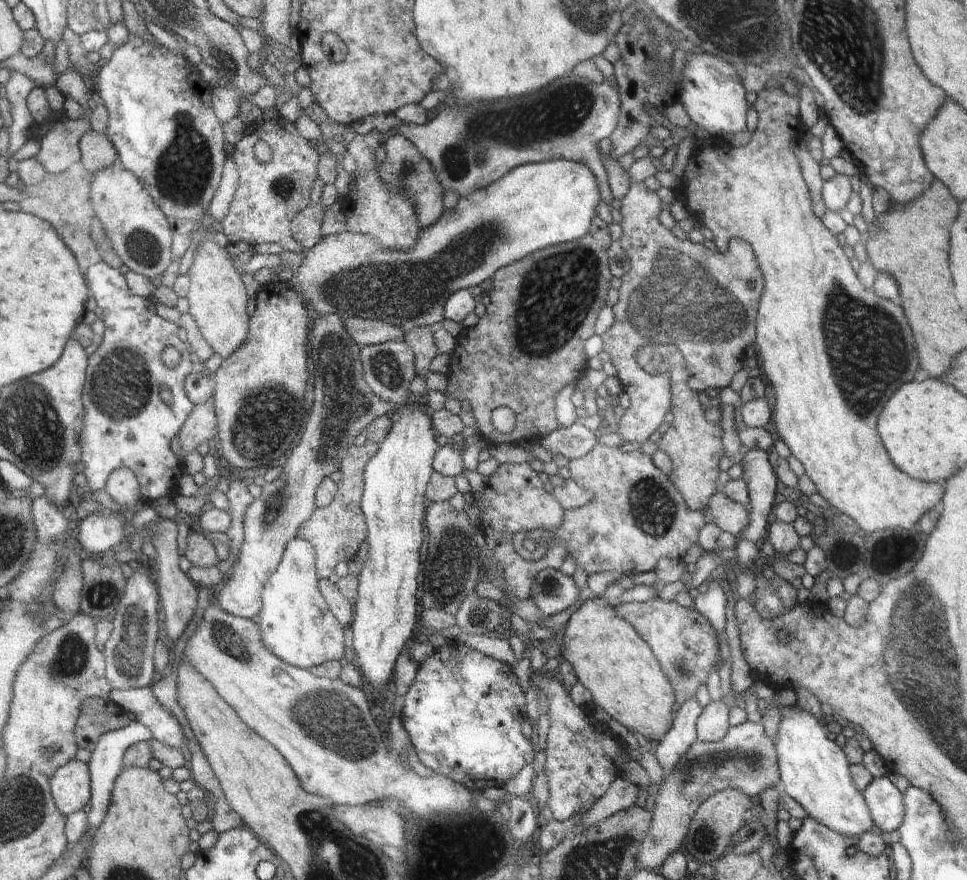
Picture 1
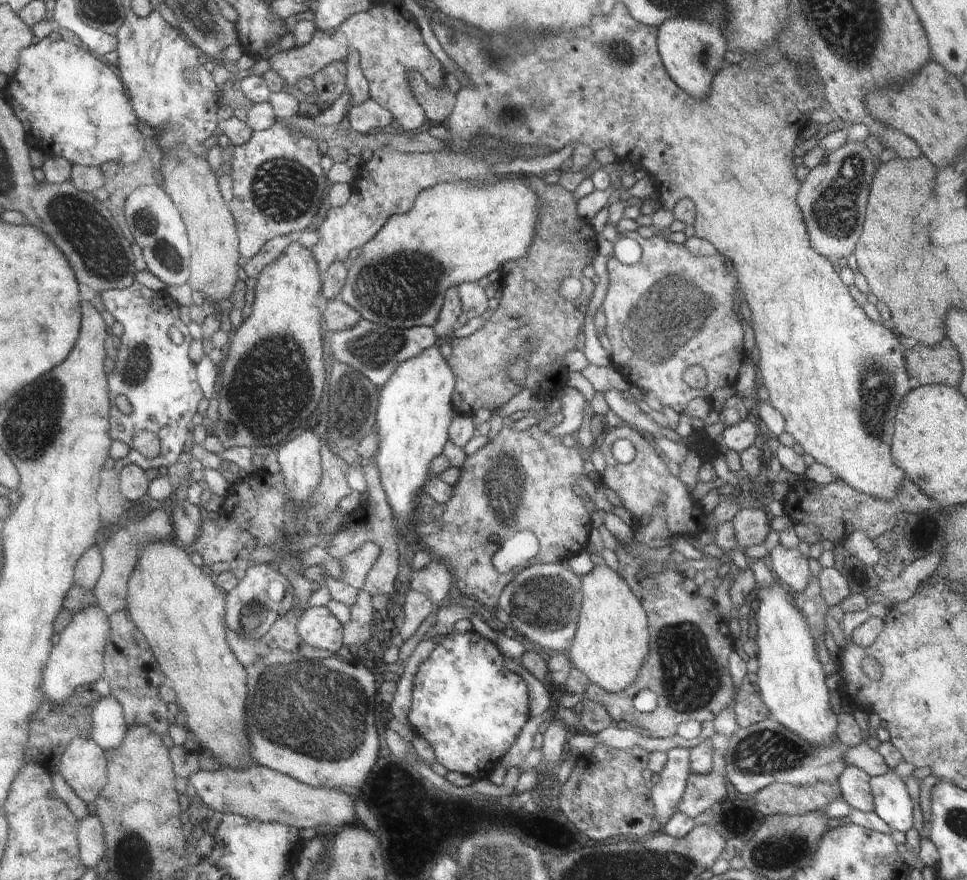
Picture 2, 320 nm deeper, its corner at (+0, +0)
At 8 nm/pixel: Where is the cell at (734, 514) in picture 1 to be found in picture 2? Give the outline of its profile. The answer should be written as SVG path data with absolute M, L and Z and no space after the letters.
M745 503L733 518L736 543L741 548L748 548L764 542L770 531L770 522L766 513L760 509L753 509Z

